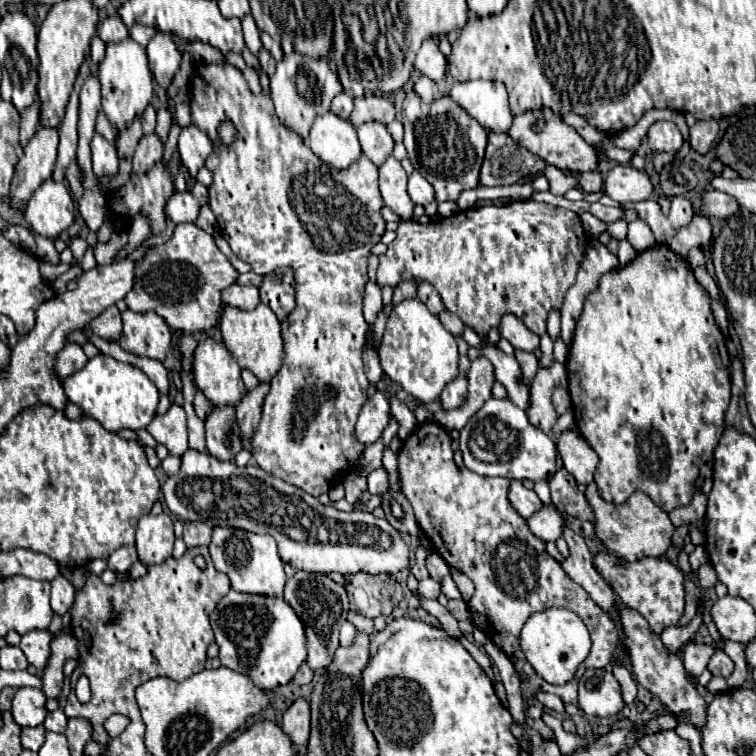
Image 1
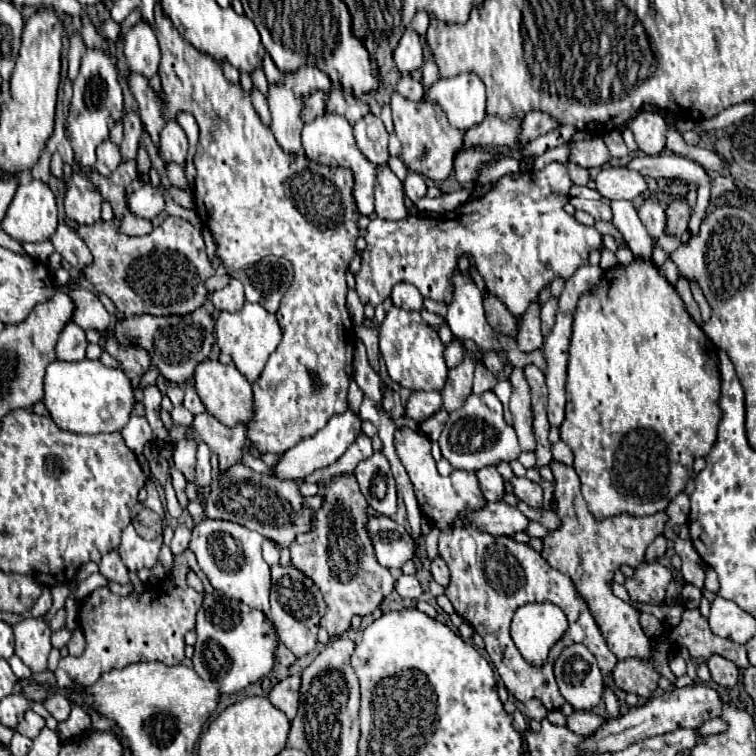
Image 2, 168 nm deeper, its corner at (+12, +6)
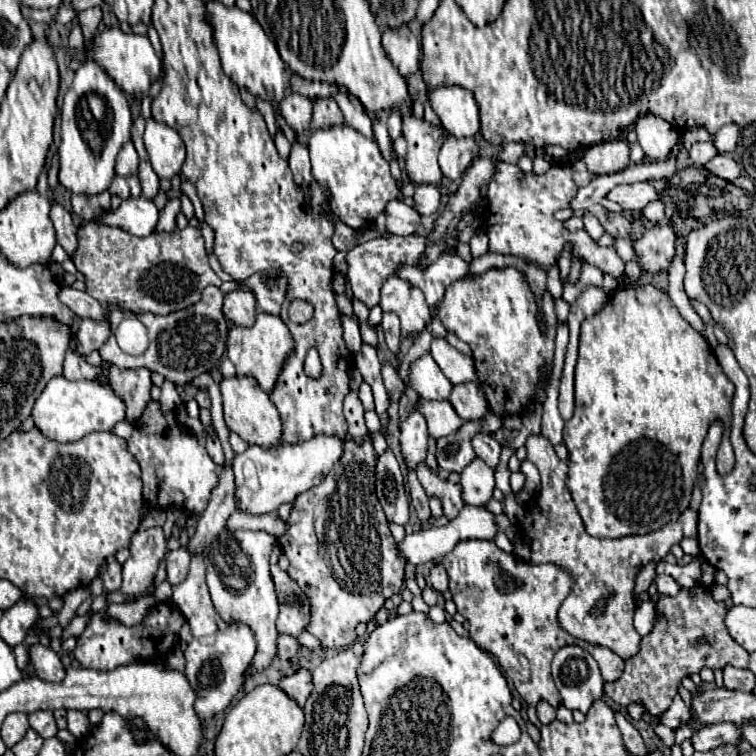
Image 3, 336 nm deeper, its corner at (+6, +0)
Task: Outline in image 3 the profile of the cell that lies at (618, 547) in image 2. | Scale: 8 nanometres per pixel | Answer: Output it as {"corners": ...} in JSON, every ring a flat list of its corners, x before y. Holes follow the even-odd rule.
{"corners":[[530,435,526,441,528,461,532,461,542,477,542,489,536,499,526,505,524,533,528,537,532,557,530,563,554,563,560,569,568,571,574,587,570,595,564,599,558,621,562,629,570,635,584,639,594,645,602,645,612,649,618,657,630,659,640,649,640,633,632,625,636,601,634,601,634,581,640,569,650,561,660,561,666,557,672,545,680,543,682,537,696,537,698,513,686,509,678,521,664,525,662,529,648,535,628,535,620,539,596,539,586,533,582,517,570,497,570,489,566,485,568,465,558,459,552,443,542,435]]}

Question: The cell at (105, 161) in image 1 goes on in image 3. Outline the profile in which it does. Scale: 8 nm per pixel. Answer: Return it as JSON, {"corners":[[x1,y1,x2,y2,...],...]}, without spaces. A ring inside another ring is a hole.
{"corners":[[128,141,116,157,116,175,122,175,122,177,136,175,136,171,138,171,138,155,132,141]]}

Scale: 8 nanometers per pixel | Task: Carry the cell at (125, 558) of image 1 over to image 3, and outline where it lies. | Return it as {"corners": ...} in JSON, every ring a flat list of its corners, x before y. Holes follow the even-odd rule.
{"corners":[[108,561,106,569,104,569,104,575,102,575,102,581,104,581,104,589,106,591,118,591,120,585,122,585,122,565,118,561]]}

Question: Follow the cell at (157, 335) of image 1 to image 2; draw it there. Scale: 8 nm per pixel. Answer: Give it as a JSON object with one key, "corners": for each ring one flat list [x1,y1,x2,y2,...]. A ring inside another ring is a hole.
{"corners":[[112,337,106,339,104,347,120,363,118,367,128,375,128,379,132,383,132,389,136,391,138,383,140,383,140,377,150,369,148,353,140,351,140,349,122,349,120,345,116,345,116,341]]}

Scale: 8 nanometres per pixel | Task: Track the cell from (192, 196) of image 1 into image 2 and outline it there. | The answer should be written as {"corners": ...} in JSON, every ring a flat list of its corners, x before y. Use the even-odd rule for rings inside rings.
{"corners":[[150,183,126,195,126,209,142,219,154,219,164,209,164,197]]}

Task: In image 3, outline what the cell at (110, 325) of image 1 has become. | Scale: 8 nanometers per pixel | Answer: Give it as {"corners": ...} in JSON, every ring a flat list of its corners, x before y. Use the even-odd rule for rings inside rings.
{"corners":[[62,287,60,291,60,301,68,305,80,319,92,319,92,321,102,321,104,309,102,305,90,297,86,291,76,291,72,287]]}

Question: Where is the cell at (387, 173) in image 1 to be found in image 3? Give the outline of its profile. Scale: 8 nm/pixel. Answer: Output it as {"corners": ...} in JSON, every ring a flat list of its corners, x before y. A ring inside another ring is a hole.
{"corners":[[392,199,386,205,388,231,394,235,412,235,420,229,420,213,408,207,400,199]]}

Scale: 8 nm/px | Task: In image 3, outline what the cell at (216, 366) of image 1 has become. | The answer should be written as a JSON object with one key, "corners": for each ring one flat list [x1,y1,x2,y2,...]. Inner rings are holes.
{"corners":[[230,377,220,381,220,395,222,395,222,407,224,407,224,421,230,431,238,433,246,443,260,445,260,447,272,447,280,443,282,433,282,421,280,415,270,401,268,393,262,391,254,377]]}

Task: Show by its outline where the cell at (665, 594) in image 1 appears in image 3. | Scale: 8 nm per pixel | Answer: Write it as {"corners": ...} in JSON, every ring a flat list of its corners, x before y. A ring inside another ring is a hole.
{"corners":[[658,575,656,577,656,587,658,587,660,595,674,595,674,593,680,591,678,583,670,575]]}

